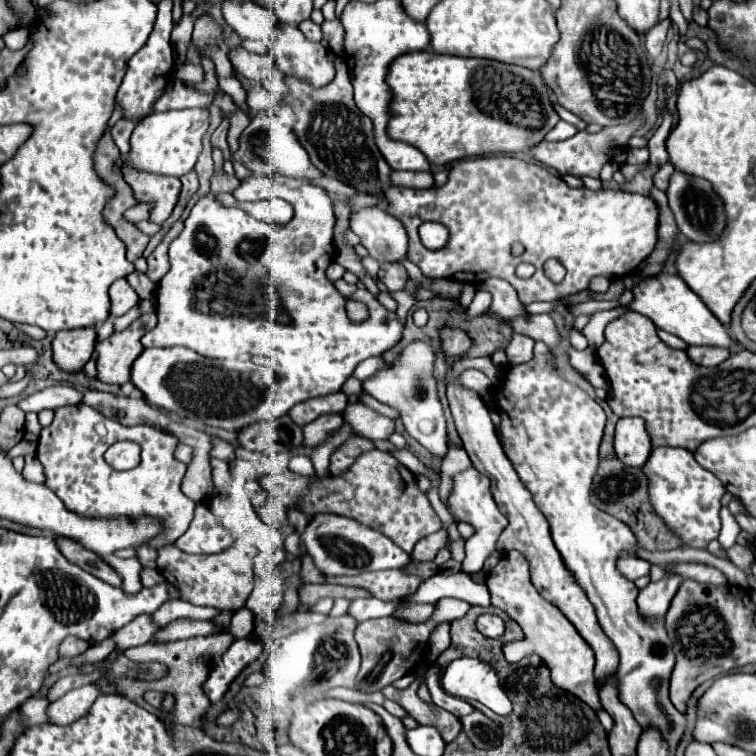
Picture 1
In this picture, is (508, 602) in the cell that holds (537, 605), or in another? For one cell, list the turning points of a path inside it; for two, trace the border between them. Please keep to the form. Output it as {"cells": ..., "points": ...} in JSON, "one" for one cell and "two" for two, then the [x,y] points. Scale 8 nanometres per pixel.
{"cells":"one","points":[[522,599]]}

